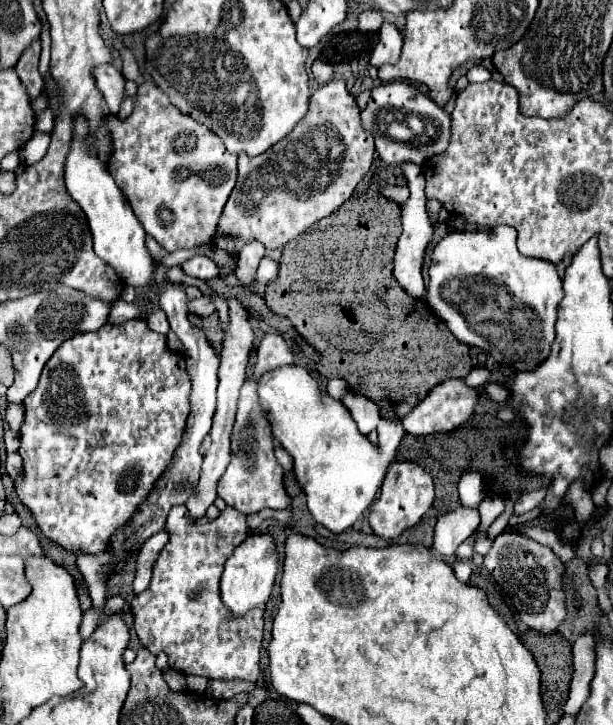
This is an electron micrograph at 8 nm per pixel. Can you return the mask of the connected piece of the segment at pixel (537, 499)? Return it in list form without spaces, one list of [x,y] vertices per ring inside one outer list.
[[[538,488],[534,492],[526,492],[524,496],[520,496],[516,502],[514,502],[514,516],[522,516],[530,510],[534,510],[544,498],[544,488]]]

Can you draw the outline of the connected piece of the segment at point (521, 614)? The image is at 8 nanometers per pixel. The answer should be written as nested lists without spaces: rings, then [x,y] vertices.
[[[502,532],[496,536],[490,552],[484,556],[484,568],[494,576],[494,580],[504,588],[504,592],[514,600],[520,622],[538,632],[554,632],[566,620],[562,578],[564,564],[556,558],[556,554],[538,544],[536,540],[520,534],[520,532]]]

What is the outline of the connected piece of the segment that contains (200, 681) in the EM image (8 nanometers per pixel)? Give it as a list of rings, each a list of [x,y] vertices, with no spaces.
[[[187,675],[188,688],[194,693],[202,694],[206,691],[208,679],[200,676]]]

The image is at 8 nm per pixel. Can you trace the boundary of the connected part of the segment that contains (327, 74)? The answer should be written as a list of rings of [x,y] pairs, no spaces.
[[[316,60],[312,64],[312,74],[314,74],[314,80],[318,84],[326,84],[326,82],[332,80],[332,66],[326,64],[326,62],[322,62],[322,60]]]

